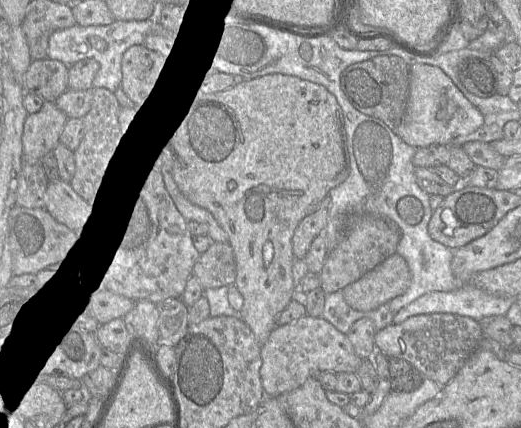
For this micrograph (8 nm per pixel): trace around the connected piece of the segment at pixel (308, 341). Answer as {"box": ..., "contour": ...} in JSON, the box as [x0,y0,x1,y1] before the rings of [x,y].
{"box":[260,314,363,397],"contour":[[[307,314],[291,323],[276,326],[271,331],[268,339],[261,345],[261,359],[260,377],[263,389],[267,394],[266,397],[276,397],[292,391],[300,387],[309,377],[313,377],[320,372],[355,373],[363,361],[355,353],[346,334],[338,331],[322,317],[311,317]]]}

